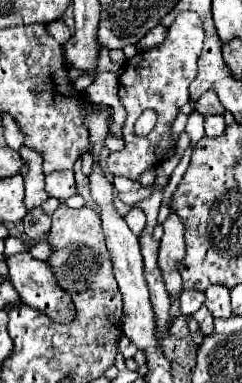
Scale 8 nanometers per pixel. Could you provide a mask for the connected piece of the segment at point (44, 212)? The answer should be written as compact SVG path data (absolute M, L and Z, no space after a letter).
M49 198L43 206L27 212L27 218L23 220L23 226L25 226L25 234L31 242L43 240L47 236L47 232L51 230L51 214L57 206L59 206L57 198Z

